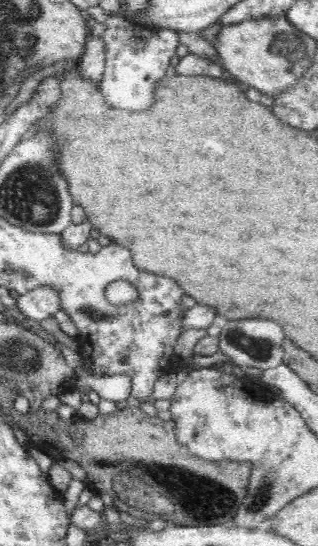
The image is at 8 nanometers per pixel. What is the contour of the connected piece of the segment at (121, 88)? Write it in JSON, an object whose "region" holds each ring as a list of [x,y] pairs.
{"region":[[[108,16],[107,30],[102,35],[107,45],[107,63],[102,80],[108,103],[124,110],[144,110],[152,104],[154,84],[171,73],[170,58],[176,54],[178,36],[172,30],[148,30],[124,16]]]}

